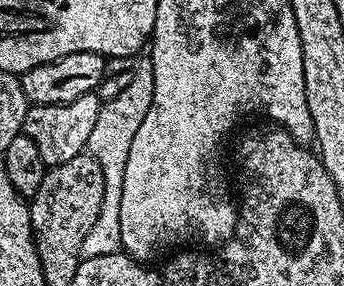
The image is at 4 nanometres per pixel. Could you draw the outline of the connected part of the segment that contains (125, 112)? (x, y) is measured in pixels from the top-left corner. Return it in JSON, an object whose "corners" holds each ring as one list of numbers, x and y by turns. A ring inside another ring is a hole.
{"corners":[[145,59,132,70,133,78,119,95,106,100,99,111,99,119,95,119,95,127,91,131,91,139,87,152,96,159,99,167,103,167,105,176,105,198,99,211,99,219,95,219,95,227,91,227,87,239,83,239,82,258,95,255,107,255,121,249,121,232,119,231,119,199,123,195,123,175,127,171,127,155,131,155,131,139,135,139,135,131,143,123,147,111,151,111,153,102,153,63]]}

